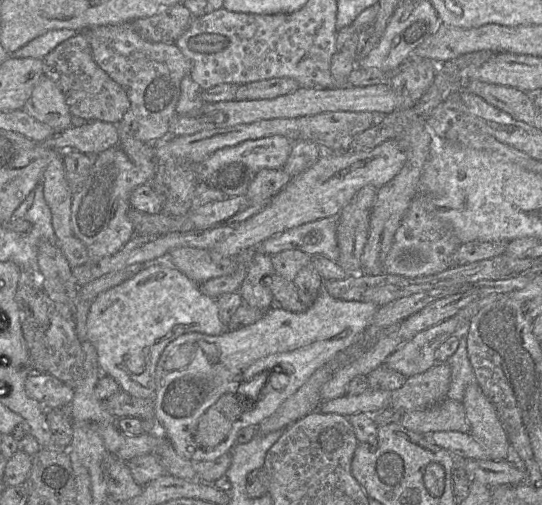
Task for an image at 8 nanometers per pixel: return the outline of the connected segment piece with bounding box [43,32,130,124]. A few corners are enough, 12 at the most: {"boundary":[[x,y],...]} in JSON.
{"boundary":[[83,32],[44,59],[72,116],[120,123],[125,90],[101,69]]}

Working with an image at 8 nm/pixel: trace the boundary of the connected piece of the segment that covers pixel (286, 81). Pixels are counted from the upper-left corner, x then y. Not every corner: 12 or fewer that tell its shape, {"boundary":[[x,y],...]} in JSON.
{"boundary":[[288,77],[239,85],[237,101],[273,99],[299,87]]}

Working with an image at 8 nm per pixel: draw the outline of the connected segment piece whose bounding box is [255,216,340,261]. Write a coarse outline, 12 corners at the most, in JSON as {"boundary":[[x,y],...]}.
{"boundary":[[336,216],[308,222],[265,239],[269,255],[300,250],[338,261]]}

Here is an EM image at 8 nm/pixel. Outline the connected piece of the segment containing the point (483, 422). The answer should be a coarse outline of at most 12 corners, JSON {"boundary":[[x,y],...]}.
{"boundary":[[478,383],[462,404],[470,434],[491,460],[506,460],[509,440]]}

